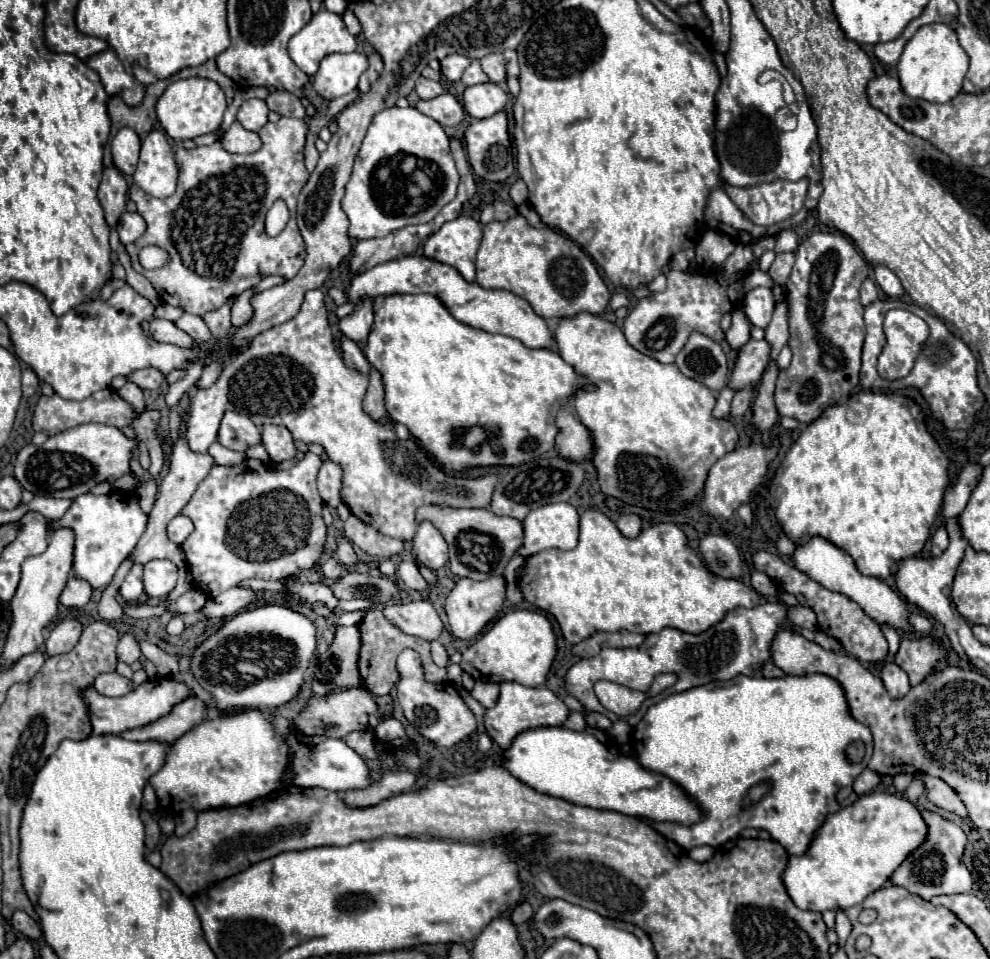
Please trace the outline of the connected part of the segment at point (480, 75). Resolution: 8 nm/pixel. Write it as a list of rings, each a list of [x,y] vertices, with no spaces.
[[[474,59],[474,61],[470,63],[470,67],[464,71],[462,81],[464,81],[466,85],[478,85],[478,83],[486,83],[486,81],[488,81],[488,75],[482,71],[478,59]]]

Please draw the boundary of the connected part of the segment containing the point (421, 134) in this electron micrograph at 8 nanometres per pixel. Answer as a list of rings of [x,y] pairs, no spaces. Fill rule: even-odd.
[[[416,107],[380,111],[368,127],[342,199],[342,209],[350,221],[350,237],[384,237],[406,225],[432,221],[456,197],[458,179],[448,135],[438,121]],[[412,175],[420,175],[420,181],[412,181]]]

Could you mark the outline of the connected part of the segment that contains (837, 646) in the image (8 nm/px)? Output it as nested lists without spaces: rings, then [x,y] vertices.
[[[817,631],[814,642],[818,643],[826,650],[832,650],[835,652],[842,650],[841,644],[836,639],[826,635],[825,633],[822,633],[822,631]]]

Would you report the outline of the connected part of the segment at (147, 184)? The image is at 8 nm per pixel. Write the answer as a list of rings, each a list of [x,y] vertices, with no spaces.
[[[156,129],[148,133],[148,137],[142,141],[142,151],[140,151],[140,161],[134,173],[134,183],[152,197],[170,197],[176,191],[176,179],[178,179],[178,167],[174,163],[174,151],[166,135]]]

